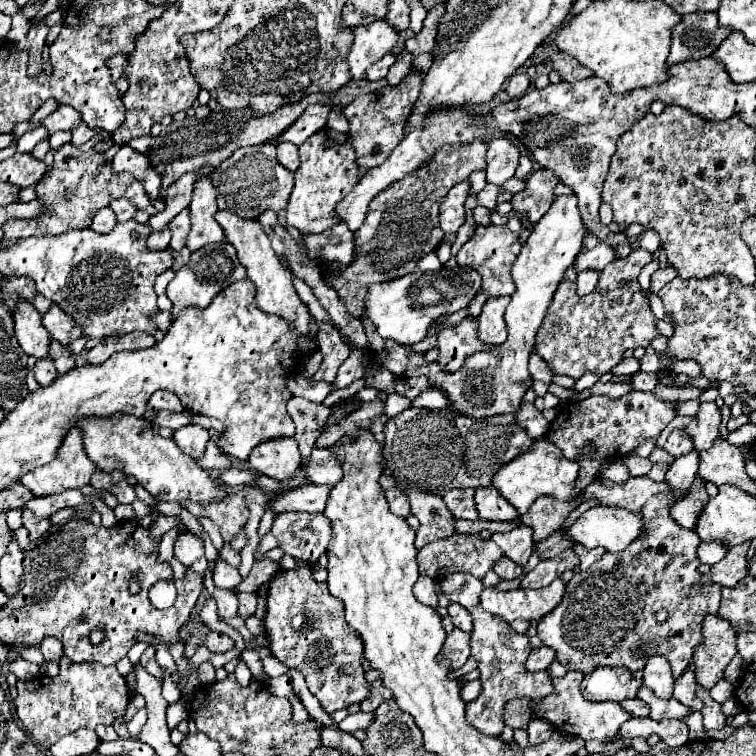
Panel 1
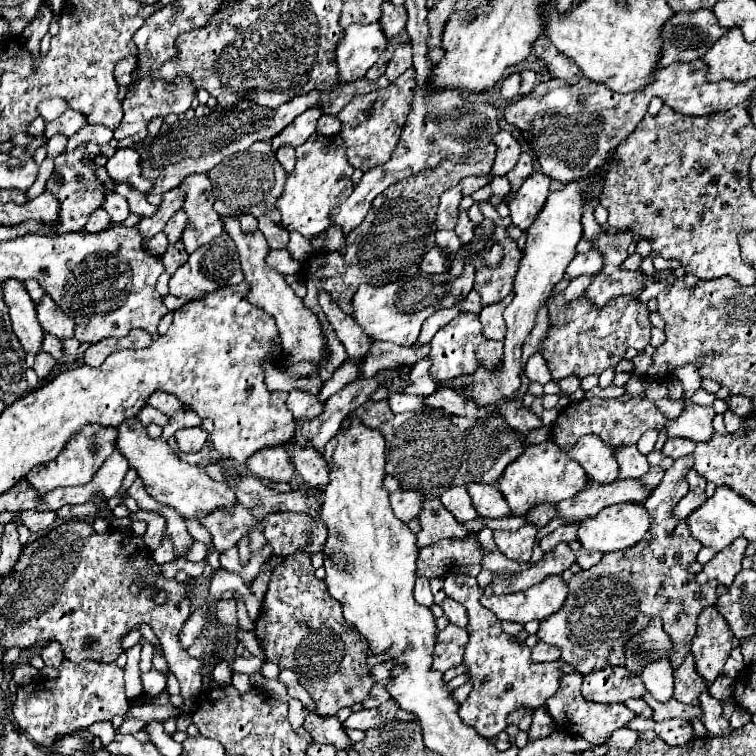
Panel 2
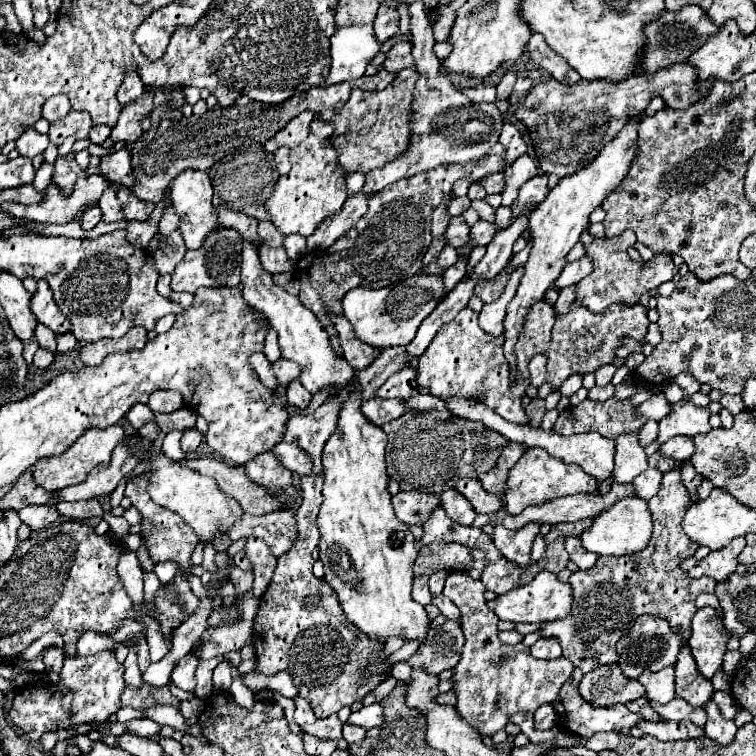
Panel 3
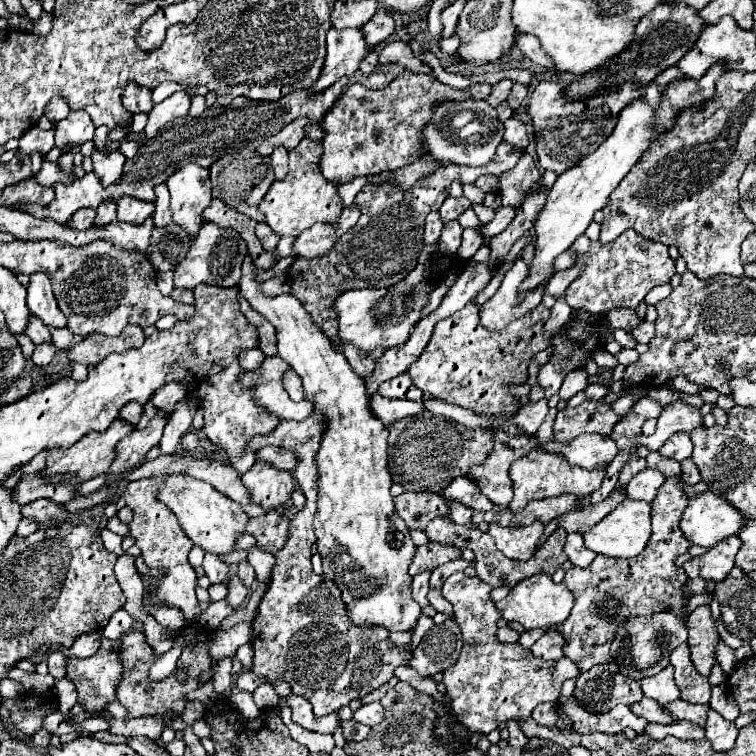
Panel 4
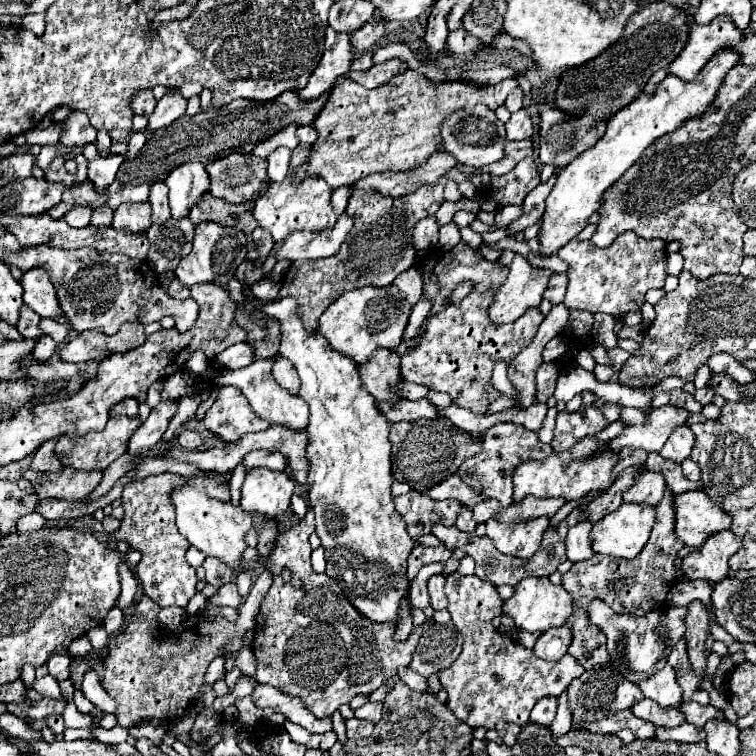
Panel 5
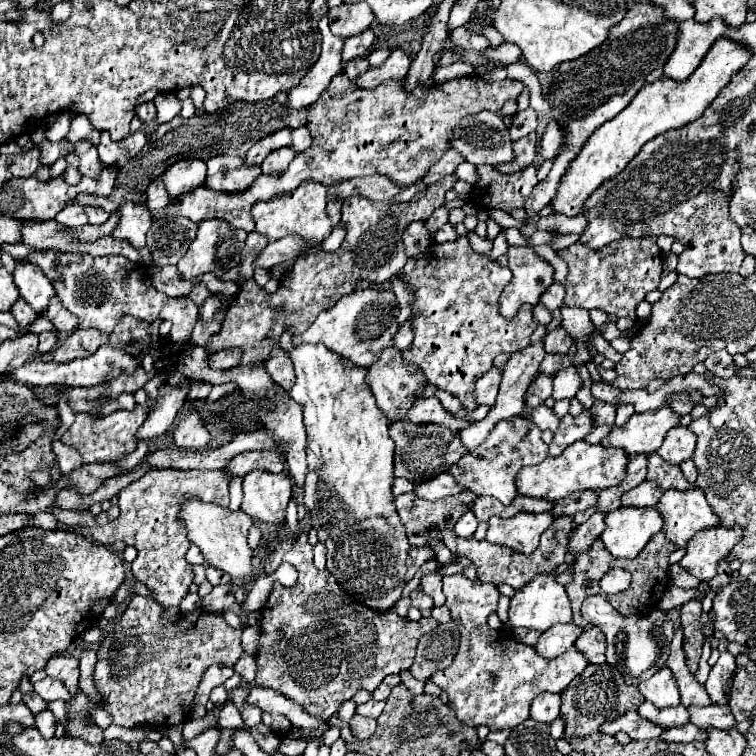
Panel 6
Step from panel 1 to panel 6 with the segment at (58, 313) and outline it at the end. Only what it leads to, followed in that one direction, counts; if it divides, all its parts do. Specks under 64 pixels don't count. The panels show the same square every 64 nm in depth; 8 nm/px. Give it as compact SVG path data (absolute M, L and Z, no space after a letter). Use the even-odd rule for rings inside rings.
M20 264L16 266L16 272L14 272L14 282L16 286L20 288L20 294L22 298L38 312L42 314L50 300L56 296L50 280L46 278L46 274L34 266L34 264Z

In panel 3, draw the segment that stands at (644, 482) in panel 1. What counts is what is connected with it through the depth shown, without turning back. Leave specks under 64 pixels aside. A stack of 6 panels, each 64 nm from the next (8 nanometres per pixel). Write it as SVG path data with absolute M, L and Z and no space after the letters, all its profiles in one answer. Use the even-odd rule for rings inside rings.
M612 482L610 490L602 496L600 490L594 490L594 492L588 492L588 494L574 494L574 496L566 496L566 498L558 498L558 500L552 500L552 502L546 502L546 504L538 504L538 506L530 506L526 508L522 514L518 516L512 516L508 514L506 510L500 510L498 514L492 514L486 518L486 524L502 524L510 530L518 530L522 526L526 526L528 522L538 522L538 524L544 524L544 522L550 522L550 524L558 524L558 522L576 522L576 520L584 520L584 518L594 518L598 516L604 508L610 508L618 498L624 498L624 496L634 496L634 486L632 484L618 484L618 482Z

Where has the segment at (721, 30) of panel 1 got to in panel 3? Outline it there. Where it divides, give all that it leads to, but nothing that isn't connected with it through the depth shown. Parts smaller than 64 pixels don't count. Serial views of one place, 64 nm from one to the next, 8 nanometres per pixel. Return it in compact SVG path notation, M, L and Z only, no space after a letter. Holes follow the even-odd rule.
M684 6L680 12L664 12L658 20L654 20L646 28L646 52L642 58L644 72L658 72L672 64L684 62L690 54L694 54L702 44L706 44L708 36L714 36L718 26L706 16L706 10L700 6Z

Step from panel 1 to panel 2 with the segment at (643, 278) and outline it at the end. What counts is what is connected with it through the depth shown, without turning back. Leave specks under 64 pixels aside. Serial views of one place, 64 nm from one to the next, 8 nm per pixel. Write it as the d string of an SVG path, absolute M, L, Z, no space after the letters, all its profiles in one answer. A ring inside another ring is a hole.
M647 281L645 284L645 288L643 289L642 293L639 295L639 300L642 303L647 303L650 299L656 298L656 296L666 288L668 283L664 282L653 282Z

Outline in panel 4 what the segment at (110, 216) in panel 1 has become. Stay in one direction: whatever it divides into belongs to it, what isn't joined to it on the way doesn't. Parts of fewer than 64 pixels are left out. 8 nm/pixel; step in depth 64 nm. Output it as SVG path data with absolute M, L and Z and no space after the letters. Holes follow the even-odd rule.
M82 208L72 216L70 222L76 226L76 230L88 230L88 228L94 226L94 216L96 216L96 210Z

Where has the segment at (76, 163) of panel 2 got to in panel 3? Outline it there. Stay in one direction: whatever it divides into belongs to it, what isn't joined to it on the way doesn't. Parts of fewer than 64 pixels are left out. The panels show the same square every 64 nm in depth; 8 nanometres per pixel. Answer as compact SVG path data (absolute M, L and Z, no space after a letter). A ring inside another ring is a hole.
M60 158L54 164L54 174L52 174L52 182L60 188L60 192L64 196L70 196L74 192L74 184L78 178L86 178L88 174L84 170L80 170L80 166L76 162L60 162Z

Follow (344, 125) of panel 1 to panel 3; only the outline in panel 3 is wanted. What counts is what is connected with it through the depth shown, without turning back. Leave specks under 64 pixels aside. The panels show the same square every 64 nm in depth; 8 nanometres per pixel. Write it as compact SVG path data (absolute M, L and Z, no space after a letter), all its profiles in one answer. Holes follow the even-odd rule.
M314 120L312 126L310 126L310 132L314 136L328 136L330 138L334 134L334 126L328 124L328 122L324 122L324 120Z

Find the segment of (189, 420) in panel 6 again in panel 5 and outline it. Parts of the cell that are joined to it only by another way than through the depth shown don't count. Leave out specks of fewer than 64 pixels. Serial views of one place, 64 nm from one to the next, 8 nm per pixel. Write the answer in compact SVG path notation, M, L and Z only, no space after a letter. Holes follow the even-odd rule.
M182 430L182 432L178 434L178 444L180 444L182 448L186 448L186 450L196 450L196 448L200 446L200 442L202 442L202 438L200 438L200 434L194 432L194 430Z

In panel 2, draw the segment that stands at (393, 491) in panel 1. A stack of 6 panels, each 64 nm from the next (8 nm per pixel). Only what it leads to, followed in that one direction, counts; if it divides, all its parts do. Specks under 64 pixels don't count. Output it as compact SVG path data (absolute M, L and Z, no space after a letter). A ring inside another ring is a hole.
M398 488L396 492L390 494L390 504L394 514L402 520L402 522L410 522L412 518L418 518L420 508L422 508L422 494L412 492L412 490L402 490Z

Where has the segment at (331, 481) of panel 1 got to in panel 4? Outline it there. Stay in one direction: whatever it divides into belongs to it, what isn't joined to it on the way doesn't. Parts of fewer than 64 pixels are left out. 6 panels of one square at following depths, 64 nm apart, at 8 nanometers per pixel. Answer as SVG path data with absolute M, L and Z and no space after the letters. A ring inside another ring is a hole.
M266 446L258 450L258 460L264 460L278 470L294 470L294 464L298 464L294 452L278 446Z

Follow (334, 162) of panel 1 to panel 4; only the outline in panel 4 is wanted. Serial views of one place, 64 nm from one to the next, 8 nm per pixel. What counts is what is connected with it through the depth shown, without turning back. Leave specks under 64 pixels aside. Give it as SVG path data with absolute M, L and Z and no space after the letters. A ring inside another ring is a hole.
M302 140L294 150L290 150L290 170L284 180L276 180L264 200L260 202L260 212L266 216L266 224L278 236L300 236L304 230L318 222L336 222L342 212L342 200L338 196L338 184L330 184L318 168L318 156L322 156L322 142Z

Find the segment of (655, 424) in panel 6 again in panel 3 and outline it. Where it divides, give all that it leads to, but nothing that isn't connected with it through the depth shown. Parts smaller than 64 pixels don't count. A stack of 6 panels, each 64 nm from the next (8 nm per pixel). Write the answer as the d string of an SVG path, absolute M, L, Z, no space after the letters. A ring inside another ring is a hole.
M688 397L674 404L674 410L668 418L660 420L660 434L658 442L664 444L670 436L696 436L696 434L706 434L710 432L710 410L708 408L698 408L694 406Z

